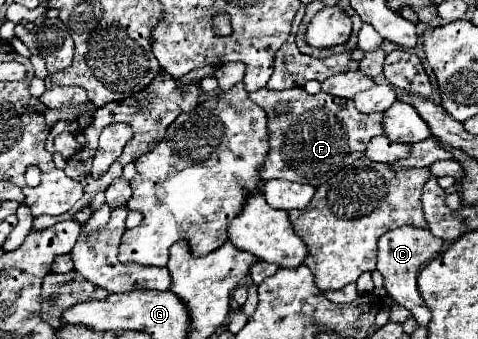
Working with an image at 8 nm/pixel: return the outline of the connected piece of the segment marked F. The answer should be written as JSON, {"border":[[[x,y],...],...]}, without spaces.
{"border":[[[261,88],[251,92],[249,98],[267,114],[269,152],[259,168],[261,180],[285,178],[317,188],[341,168],[359,160],[365,154],[369,140],[377,134],[383,134],[383,114],[365,116],[357,112],[351,100],[329,96],[325,92],[311,96],[303,88],[289,88],[279,92]]]}

